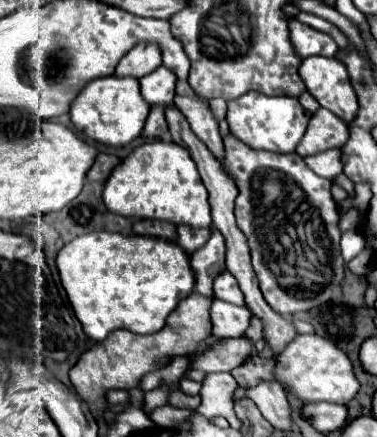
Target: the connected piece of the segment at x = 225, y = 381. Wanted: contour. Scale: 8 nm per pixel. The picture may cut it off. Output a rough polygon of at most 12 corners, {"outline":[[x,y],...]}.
{"outline":[[230,372],[207,374],[197,412],[207,419],[237,417]]}

